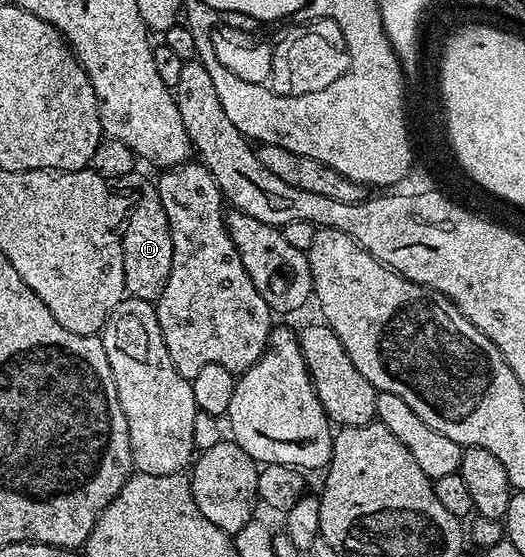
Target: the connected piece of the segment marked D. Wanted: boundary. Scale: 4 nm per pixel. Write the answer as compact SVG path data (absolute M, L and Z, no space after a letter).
M135 172L123 178L113 179L113 189L119 192L139 190L142 199L133 203L122 231L122 247L124 248L124 284L126 294L131 298L139 298L145 302L157 303L164 292L164 284L168 284L168 276L172 272L172 232L168 228L168 216L164 212L164 204L160 204L155 183L142 182L141 173Z

